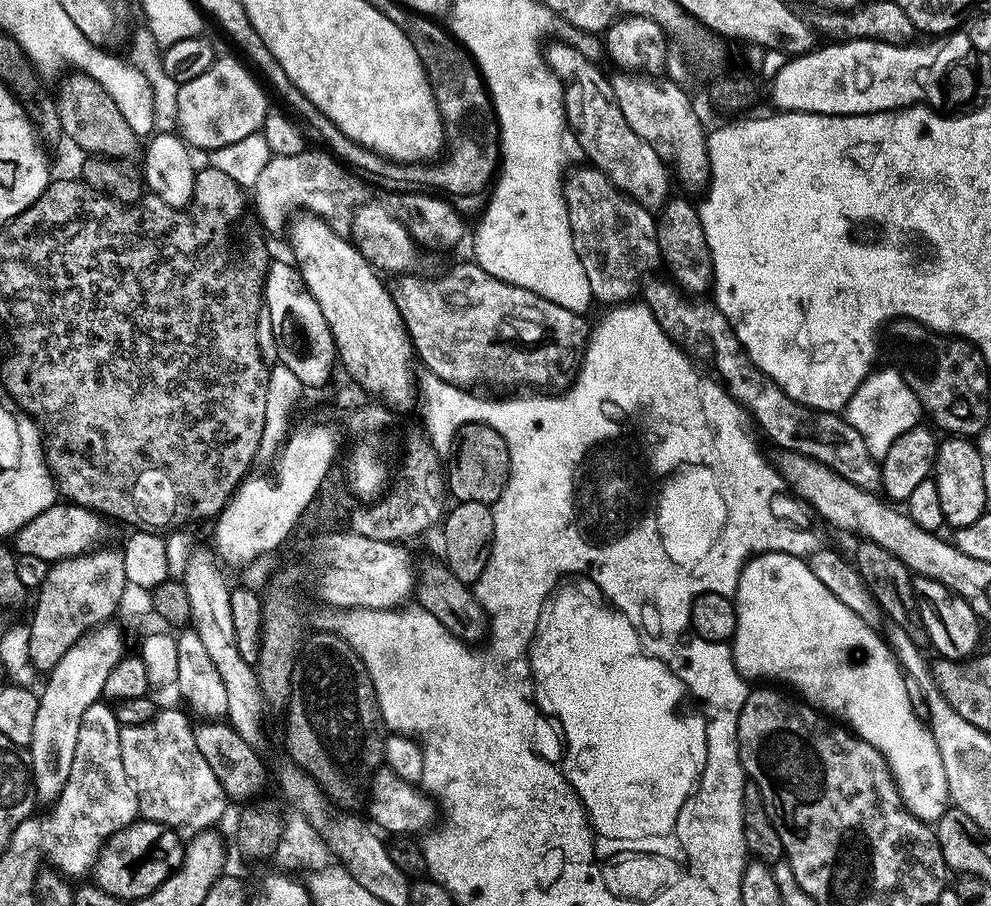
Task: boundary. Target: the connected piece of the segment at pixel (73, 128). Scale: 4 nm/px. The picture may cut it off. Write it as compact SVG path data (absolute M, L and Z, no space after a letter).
M88 75L72 76L61 86L56 109L58 118L62 118L62 130L66 130L66 134L74 138L74 142L78 142L84 152L105 158L121 158L120 156L132 156L136 151L137 155L141 151L141 137L136 136L126 119L122 118L122 113L110 94Z

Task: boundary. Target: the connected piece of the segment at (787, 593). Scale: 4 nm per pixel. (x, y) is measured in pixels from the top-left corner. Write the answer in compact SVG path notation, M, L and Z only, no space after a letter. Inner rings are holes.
M762 552L753 555L739 569L738 575L740 581L734 593L736 632L730 641L737 672L752 682L779 682L789 684L784 685L789 689L797 688L792 690L813 708L843 722L884 755L909 812L925 822L939 820L950 800L942 756L931 728L912 705L906 673L881 633L850 610L850 606L838 602L838 598L818 582L807 559L791 556L789 552Z

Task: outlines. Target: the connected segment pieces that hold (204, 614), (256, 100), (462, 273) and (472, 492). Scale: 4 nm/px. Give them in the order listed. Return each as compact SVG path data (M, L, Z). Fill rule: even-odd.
M186 530L175 531L178 533L171 533L167 537L169 575L173 579L179 579L184 585L190 601L191 629L198 634L202 646L213 659L214 667L222 678L222 686L226 686L227 719L247 740L255 741L256 735L260 732L262 693L260 682L256 678L255 667L248 664L246 658L242 658L242 654L238 654L238 646L234 642L234 622L230 615L232 588L227 578L220 576L221 565L214 557L213 551L210 548L208 550L202 544L194 546L193 536L184 531Z
M223 56L213 60L212 65L205 72L198 74L198 78L190 78L190 82L181 84L178 90L176 127L184 143L193 149L211 150L230 146L230 142L242 142L242 138L246 138L253 130L263 129L264 119L270 111L268 96L264 93L265 85L259 80L260 85L252 77L252 74L254 75L253 69L247 63L239 64L232 56Z
M475 262L454 265L445 274L444 278L452 284L452 298L447 298L448 284L446 281L428 280L424 284L425 288L434 292L440 299L428 299L423 306L412 309L410 314L408 313L405 317L405 328L408 331L409 338L412 339L412 347L415 355L418 357L419 363L421 360L425 364L423 367L427 371L465 390L476 386L472 384L493 384L496 388L520 388L516 390L564 390L575 381L580 361L584 355L584 349L590 339L590 324L584 321L585 317L581 313L566 310L562 306L558 306L554 302L550 302L546 298L542 298L522 286L514 286L510 282L502 282L498 278L486 274L486 270L479 268Z
M464 422L452 440L452 457L446 460L446 487L456 502L482 502L493 505L506 490L510 478L510 450L506 438L489 424Z

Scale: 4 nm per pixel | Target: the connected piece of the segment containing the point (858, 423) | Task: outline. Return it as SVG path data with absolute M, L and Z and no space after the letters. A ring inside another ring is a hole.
M884 368L881 372L873 371L854 390L854 394L848 400L846 419L858 434L862 434L862 442L866 442L866 450L877 462L883 460L886 450L894 446L896 439L906 430L917 427L921 423L922 409L920 400L909 386L907 379L899 376L892 368Z

